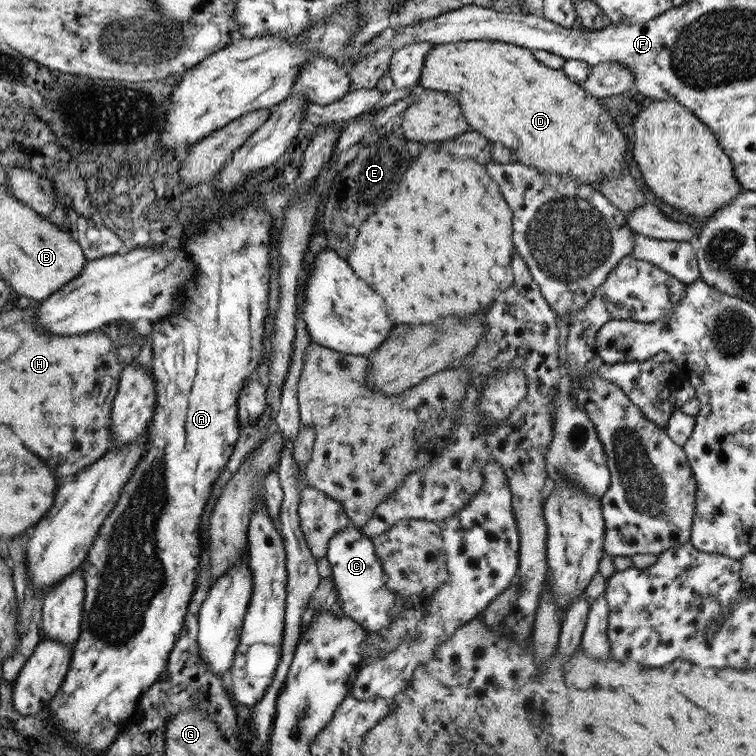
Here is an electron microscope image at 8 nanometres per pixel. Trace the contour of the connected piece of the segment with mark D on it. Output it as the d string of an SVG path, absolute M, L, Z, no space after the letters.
M469 40L434 44L433 48L425 54L425 62L423 62L423 66L421 66L421 76L419 76L418 80L420 89L443 91L448 96L457 100L461 114L471 131L477 132L480 136L491 140L493 143L498 143L505 148L509 148L509 150L511 150L513 163L517 162L535 168L539 174L573 176L573 179L579 180L581 184L587 184L596 189L595 186L599 186L599 180L603 182L603 180L609 178L613 172L627 166L627 163L625 163L625 148L627 148L625 136L621 134L615 122L611 120L613 114L609 114L607 109L603 109L601 99L589 95L578 83L569 80L569 77L565 76L565 73L563 73L561 69L553 70L541 64L538 60L535 60L535 57L531 54L529 49L493 40Z

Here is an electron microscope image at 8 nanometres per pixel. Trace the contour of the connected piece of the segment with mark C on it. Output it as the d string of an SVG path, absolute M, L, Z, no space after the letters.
M346 526L335 532L327 542L325 558L331 567L335 596L342 603L343 612L365 632L379 632L389 628L396 616L403 610L406 602L399 599L393 591L385 587L385 573L381 561L368 538L353 526Z

